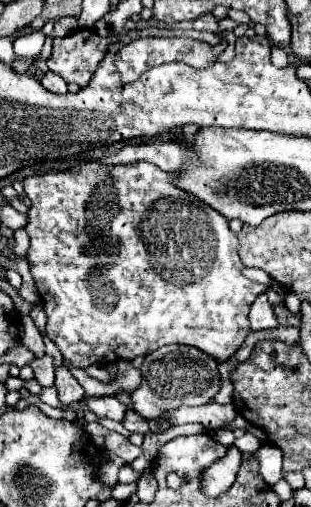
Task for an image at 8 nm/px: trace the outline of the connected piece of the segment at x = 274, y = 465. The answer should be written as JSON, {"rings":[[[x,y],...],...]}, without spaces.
{"rings":[[[265,444],[261,446],[255,454],[242,453],[243,460],[257,460],[259,462],[259,474],[263,476],[263,480],[273,486],[283,478],[283,470],[281,470],[281,450],[273,444]]]}

